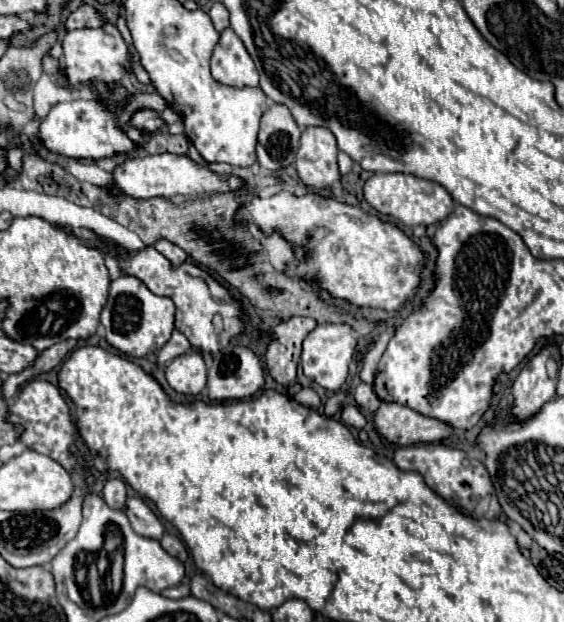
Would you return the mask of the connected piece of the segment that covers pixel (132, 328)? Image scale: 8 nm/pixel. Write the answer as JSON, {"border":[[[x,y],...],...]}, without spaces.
{"border":[[[119,276],[111,282],[109,300],[103,306],[101,322],[105,328],[105,340],[113,348],[131,358],[143,358],[157,354],[171,338],[171,332],[175,328],[175,304],[169,298],[151,294],[141,280],[133,276]]]}

